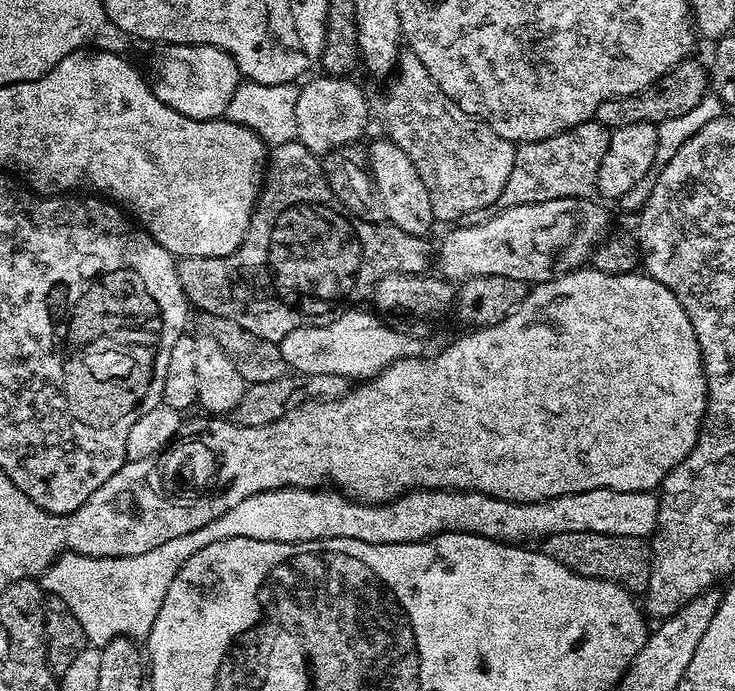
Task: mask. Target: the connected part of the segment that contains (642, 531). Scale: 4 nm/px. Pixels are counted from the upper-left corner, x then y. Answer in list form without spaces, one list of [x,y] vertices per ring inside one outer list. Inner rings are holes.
[[[279,488],[278,490],[270,490],[269,492],[263,492],[262,494],[254,494],[250,498],[246,498],[242,502],[238,502],[238,506],[234,506],[234,510],[227,511],[226,514],[219,516],[214,522],[207,523],[205,527],[199,527],[196,531],[191,531],[190,534],[184,534],[182,538],[174,538],[170,539],[169,542],[164,542],[162,546],[156,546],[154,550],[147,551],[146,554],[142,555],[132,555],[132,556],[86,556],[86,555],[78,555],[76,552],[65,552],[63,555],[59,557],[48,568],[48,571],[43,573],[42,576],[42,586],[44,590],[49,594],[56,596],[64,601],[64,603],[70,607],[71,612],[74,614],[76,618],[78,618],[78,622],[81,623],[83,632],[87,634],[88,641],[91,645],[94,646],[103,646],[108,644],[110,641],[114,639],[114,637],[118,636],[128,636],[135,640],[144,640],[147,639],[150,630],[153,628],[154,620],[158,616],[158,610],[161,608],[161,604],[164,601],[166,590],[169,589],[170,583],[173,582],[174,578],[177,576],[178,570],[181,569],[181,566],[189,560],[189,558],[193,557],[194,554],[198,552],[198,550],[202,550],[205,546],[210,546],[212,542],[224,541],[226,538],[254,538],[255,540],[277,540],[278,542],[290,542],[291,544],[297,544],[298,542],[302,542],[303,540],[329,540],[330,538],[354,538],[355,540],[361,540],[362,542],[370,542],[371,544],[413,544],[414,542],[418,542],[419,540],[428,540],[431,536],[437,536],[439,532],[473,532],[475,536],[484,536],[488,540],[498,540],[505,544],[514,544],[517,546],[523,545],[525,542],[532,542],[528,540],[536,540],[536,542],[542,542],[546,539],[547,536],[553,536],[554,534],[566,534],[567,532],[597,532],[598,534],[618,534],[619,536],[643,536],[645,538],[651,537],[653,533],[656,531],[656,523],[658,522],[658,510],[660,509],[660,497],[657,495],[655,491],[650,492],[627,492],[626,490],[610,490],[609,488],[599,488],[598,490],[586,490],[585,492],[579,492],[578,494],[566,494],[565,496],[559,496],[558,498],[550,498],[549,500],[539,500],[538,502],[526,502],[523,504],[522,502],[510,502],[509,500],[503,500],[502,498],[494,498],[490,494],[482,494],[481,492],[449,492],[447,488],[422,488],[419,490],[413,490],[410,492],[404,493],[403,496],[396,497],[395,500],[389,500],[386,504],[362,504],[357,502],[355,499],[349,498],[344,495],[343,492],[339,490],[317,490],[315,488]]]

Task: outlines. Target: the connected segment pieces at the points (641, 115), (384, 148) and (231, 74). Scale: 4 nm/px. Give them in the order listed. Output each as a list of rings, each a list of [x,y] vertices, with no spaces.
[[[689,58],[681,60],[665,76],[634,94],[604,100],[602,106],[598,106],[594,118],[603,128],[609,130],[630,126],[630,122],[650,122],[657,125],[670,118],[678,118],[678,114],[686,114],[686,110],[694,110],[694,106],[698,106],[698,102],[702,102],[702,98],[709,95],[709,92],[708,68],[700,65],[696,58]]]
[[[381,138],[369,146],[366,167],[376,186],[376,193],[380,195],[387,223],[393,224],[398,230],[406,230],[408,234],[427,237],[434,225],[434,217],[426,186],[422,186],[422,178],[418,178],[414,162],[410,162],[410,158],[406,158],[406,154],[392,140]]]
[[[164,44],[154,48],[149,83],[153,94],[166,106],[195,120],[219,119],[228,109],[242,77],[228,52],[205,44]]]

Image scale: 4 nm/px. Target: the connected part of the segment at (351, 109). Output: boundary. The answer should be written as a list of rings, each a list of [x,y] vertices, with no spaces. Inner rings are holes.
[[[317,75],[317,80],[312,80],[308,85],[303,85],[298,94],[298,130],[296,139],[306,150],[323,154],[335,148],[347,148],[355,145],[355,140],[364,132],[368,124],[368,100],[364,92],[355,84],[355,79],[342,76]]]

